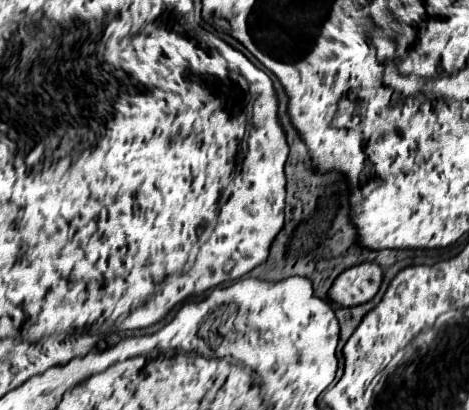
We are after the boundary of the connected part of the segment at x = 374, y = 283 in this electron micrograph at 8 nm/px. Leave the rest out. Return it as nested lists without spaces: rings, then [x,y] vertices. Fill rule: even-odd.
[[[371,262],[347,268],[341,272],[341,276],[337,276],[337,280],[333,280],[327,300],[339,306],[357,306],[369,302],[377,294],[381,278],[383,270]]]

